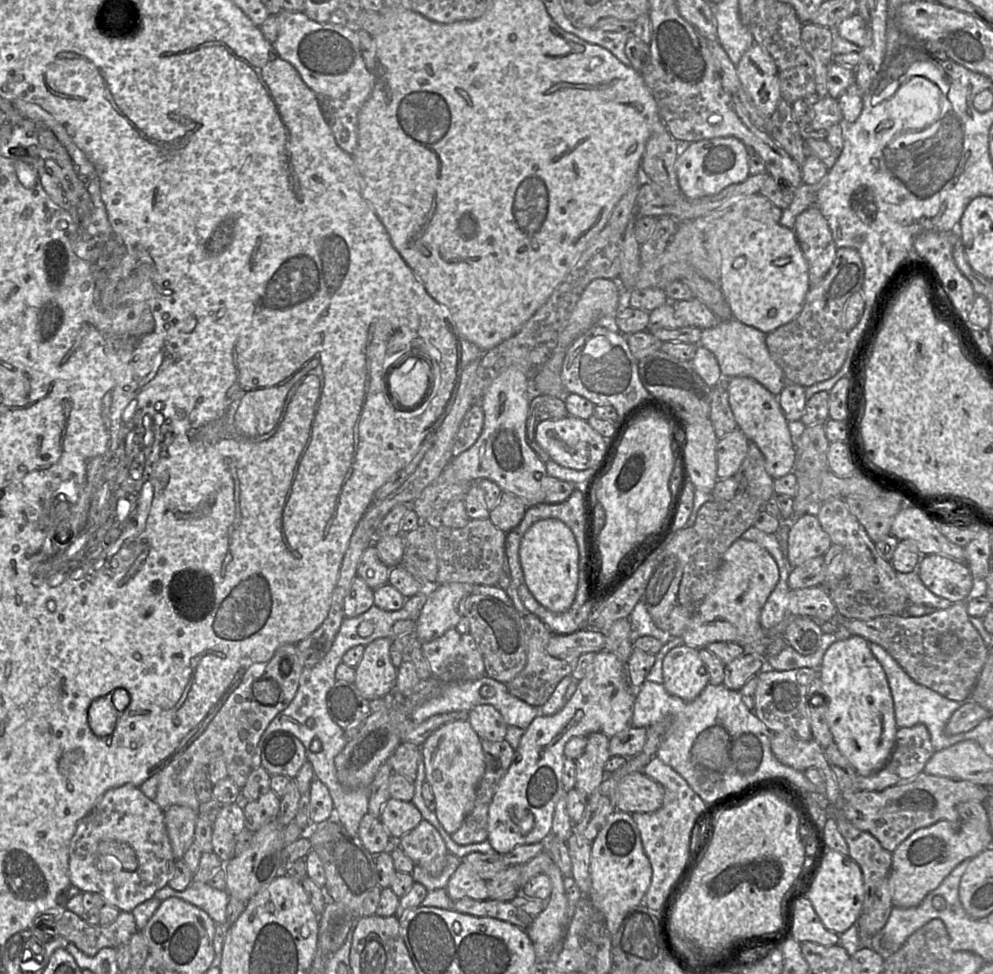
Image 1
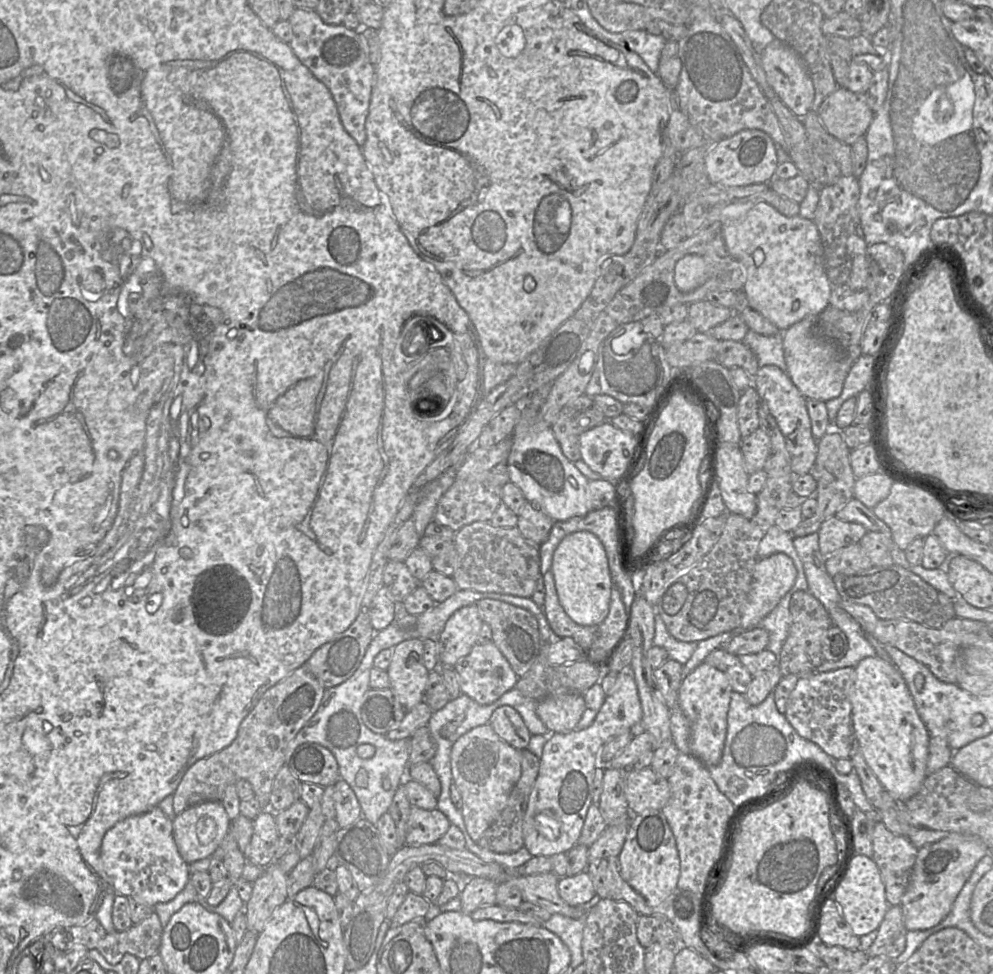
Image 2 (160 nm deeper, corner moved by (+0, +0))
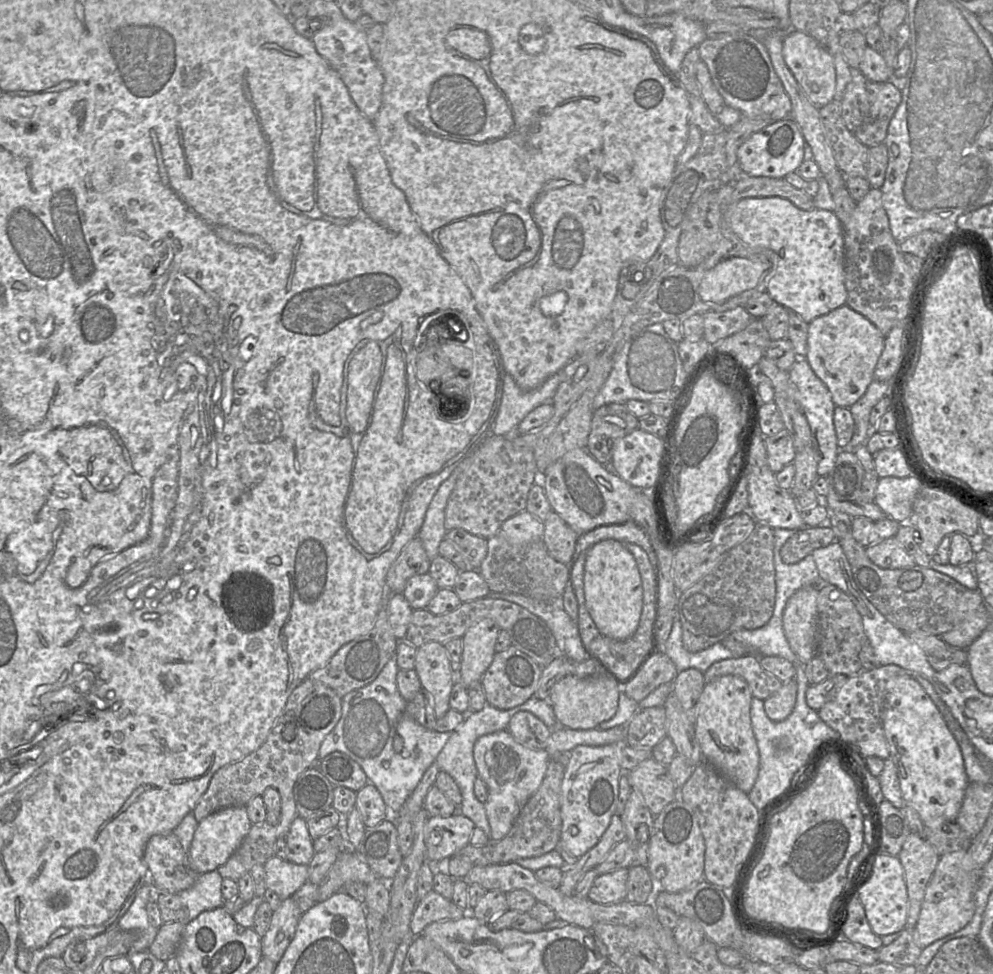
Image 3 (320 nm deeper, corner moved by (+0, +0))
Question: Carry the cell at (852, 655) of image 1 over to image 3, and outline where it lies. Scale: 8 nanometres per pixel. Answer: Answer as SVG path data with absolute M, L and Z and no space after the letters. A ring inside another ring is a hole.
M898 675L888 682L882 723L890 750L890 755L885 760L890 760L896 768L900 790L907 806L913 808L923 824L931 829L941 829L955 820L970 783L965 772L961 749L937 706L912 675Z

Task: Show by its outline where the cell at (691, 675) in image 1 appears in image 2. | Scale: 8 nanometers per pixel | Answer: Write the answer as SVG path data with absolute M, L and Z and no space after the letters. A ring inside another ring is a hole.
M703 662L688 673L678 691L678 705L690 723L691 755L707 766L718 764L727 730L727 712L733 689L727 675Z

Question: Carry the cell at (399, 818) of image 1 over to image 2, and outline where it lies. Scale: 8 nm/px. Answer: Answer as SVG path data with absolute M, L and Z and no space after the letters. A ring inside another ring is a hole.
M412 806L405 837L411 846L437 844L452 823L439 810L423 810Z

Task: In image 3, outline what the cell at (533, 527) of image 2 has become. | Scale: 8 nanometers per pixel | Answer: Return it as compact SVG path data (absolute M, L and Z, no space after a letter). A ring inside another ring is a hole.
M555 512L549 513L543 521L544 533L541 539L546 551L560 563L570 565L578 539L578 533Z

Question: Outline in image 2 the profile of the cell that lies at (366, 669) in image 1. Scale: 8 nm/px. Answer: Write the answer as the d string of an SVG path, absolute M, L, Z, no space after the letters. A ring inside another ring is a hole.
M418 637L397 644L386 672L390 690L405 707L413 707L423 701L429 670L424 664L424 640Z

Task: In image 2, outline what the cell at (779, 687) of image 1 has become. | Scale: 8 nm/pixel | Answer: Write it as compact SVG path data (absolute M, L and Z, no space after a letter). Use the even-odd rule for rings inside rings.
M841 668L801 676L788 696L783 712L787 721L801 737L815 743L834 759L849 759L860 753L851 718L850 695L855 674L855 668Z

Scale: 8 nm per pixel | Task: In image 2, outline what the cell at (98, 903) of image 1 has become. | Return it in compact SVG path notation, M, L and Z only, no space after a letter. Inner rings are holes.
M115 892L107 895L113 898L113 903L116 903L112 909L112 920L116 931L127 930L154 913L154 906L137 903L123 895L115 899Z

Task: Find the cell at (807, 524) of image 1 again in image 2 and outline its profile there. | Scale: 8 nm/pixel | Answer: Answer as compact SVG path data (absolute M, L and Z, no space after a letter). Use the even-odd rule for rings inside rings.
M831 517L818 530L820 552L828 557L833 552L859 541L868 533L866 528L855 522L846 522Z

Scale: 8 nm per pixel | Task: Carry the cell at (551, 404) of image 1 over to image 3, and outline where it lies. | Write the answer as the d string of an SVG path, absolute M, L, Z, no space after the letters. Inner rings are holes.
M610 403L594 409L585 450L600 464L610 462L614 441L638 429L638 424L639 418L628 410L625 403Z

